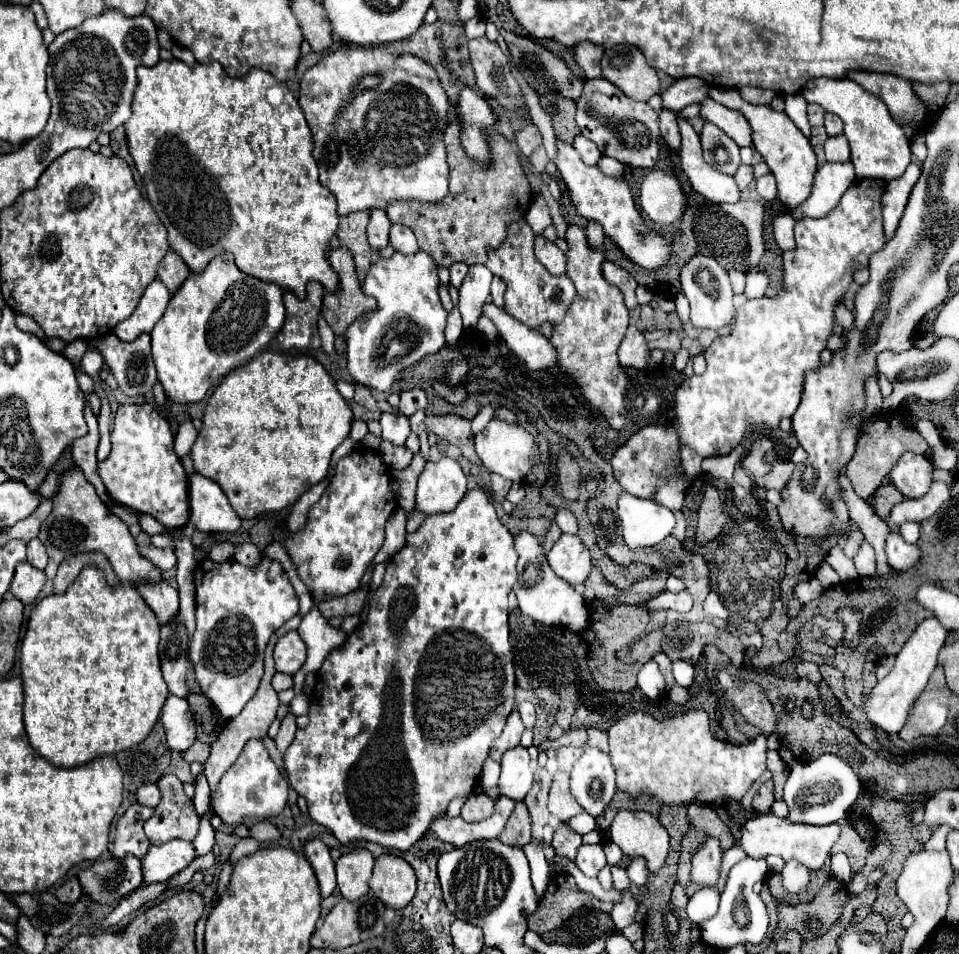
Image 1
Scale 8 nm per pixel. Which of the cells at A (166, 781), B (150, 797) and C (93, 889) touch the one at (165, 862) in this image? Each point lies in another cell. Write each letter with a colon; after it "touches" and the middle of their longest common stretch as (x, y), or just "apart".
A: touches (172, 839)
B: apart
C: touches (142, 869)

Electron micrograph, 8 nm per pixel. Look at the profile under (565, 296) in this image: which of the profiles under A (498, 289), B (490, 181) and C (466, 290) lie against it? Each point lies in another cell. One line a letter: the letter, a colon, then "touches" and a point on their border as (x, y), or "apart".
A: touches (505, 287)
B: touches (504, 238)
C: touches (489, 269)

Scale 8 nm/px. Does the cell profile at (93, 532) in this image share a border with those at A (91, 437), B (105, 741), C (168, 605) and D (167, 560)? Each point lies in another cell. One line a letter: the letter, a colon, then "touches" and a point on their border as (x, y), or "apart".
A: touches (91, 484)
B: touches (127, 583)
C: touches (149, 581)
D: touches (149, 559)

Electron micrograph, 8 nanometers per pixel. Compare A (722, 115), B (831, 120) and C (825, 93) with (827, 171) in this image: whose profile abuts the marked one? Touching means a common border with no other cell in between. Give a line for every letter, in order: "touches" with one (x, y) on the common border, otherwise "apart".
A: apart
B: apart
C: touches (854, 169)

